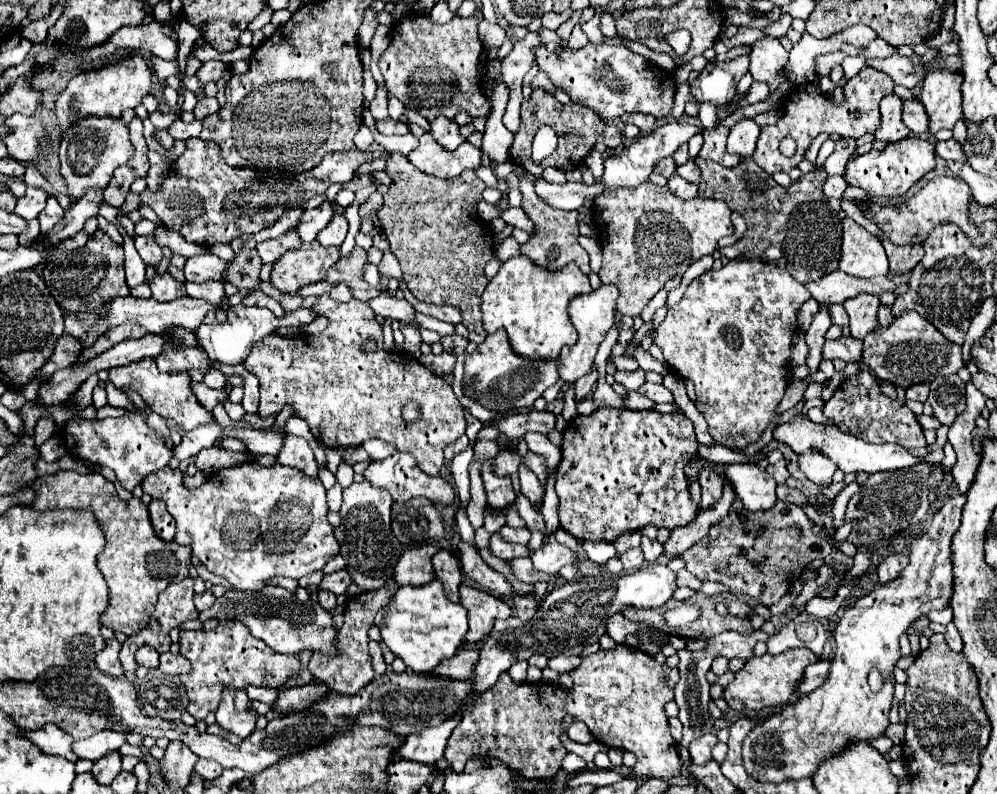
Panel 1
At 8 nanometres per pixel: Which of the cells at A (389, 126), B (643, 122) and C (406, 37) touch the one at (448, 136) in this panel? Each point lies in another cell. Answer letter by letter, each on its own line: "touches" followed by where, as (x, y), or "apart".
A: apart
B: apart
C: touches (443, 117)

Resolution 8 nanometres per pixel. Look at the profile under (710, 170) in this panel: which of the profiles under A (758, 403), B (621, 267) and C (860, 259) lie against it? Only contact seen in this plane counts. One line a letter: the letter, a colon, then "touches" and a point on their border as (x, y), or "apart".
A: touches (777, 267)
B: touches (717, 199)
C: touches (840, 244)

